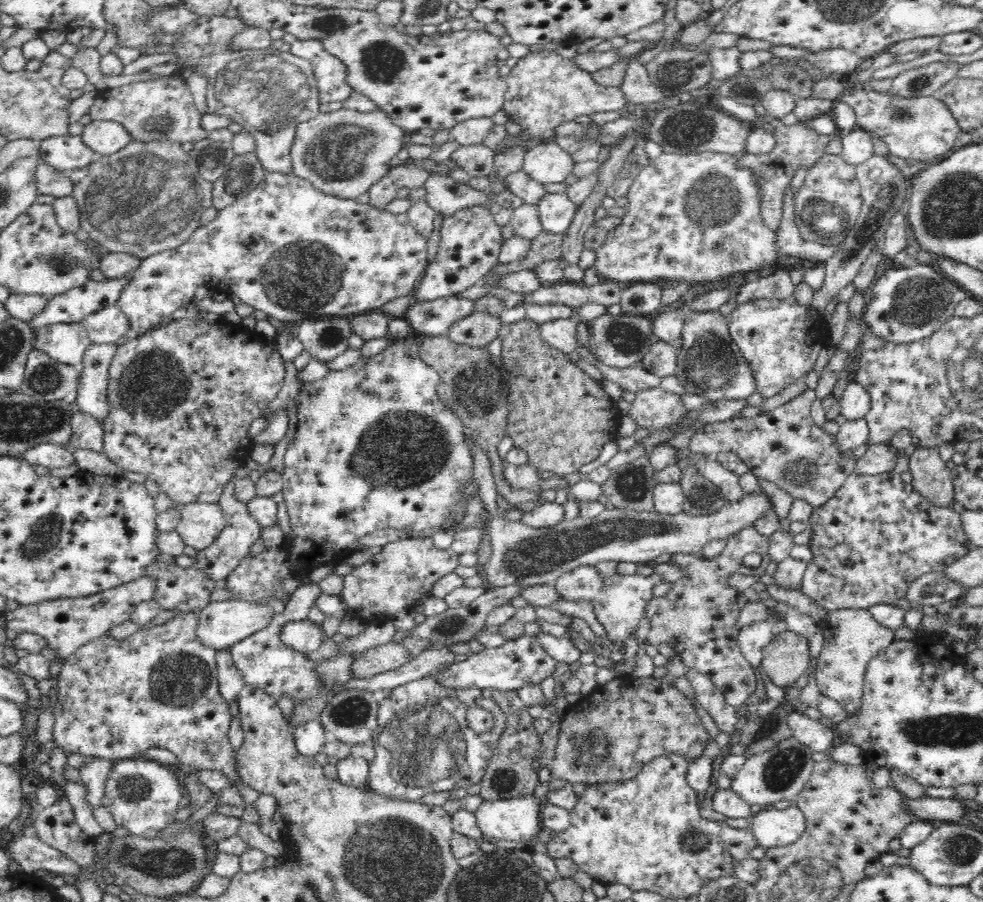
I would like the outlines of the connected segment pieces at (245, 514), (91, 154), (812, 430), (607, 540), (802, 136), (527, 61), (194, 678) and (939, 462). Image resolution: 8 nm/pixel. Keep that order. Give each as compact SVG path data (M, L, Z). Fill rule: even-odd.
M244 465L236 470L236 476L226 484L222 496L219 498L219 505L225 513L226 527L216 537L216 540L208 546L203 548L200 552L196 552L195 556L198 559L198 564L194 566L200 570L206 571L214 580L222 580L227 578L230 573L243 561L244 558L249 556L250 548L253 544L258 542L261 536L261 525L250 515L247 503L238 500L235 494L235 485L240 478L244 478L248 472L248 468Z
M52 135L37 142L41 162L60 171L86 168L98 156L82 139L82 135Z
M807 388L766 414L752 418L736 415L732 419L706 424L692 434L688 451L709 457L732 451L756 477L774 481L792 498L806 500L812 507L822 506L853 472L855 461L840 455L835 437L825 434L822 427L812 420L810 404L815 396L816 392Z
M768 493L743 494L734 502L726 502L718 510L709 513L660 514L654 509L630 510L606 506L596 518L576 516L562 520L556 526L533 528L521 520L492 518L489 524L492 553L486 563L486 580L497 587L522 585L531 587L554 583L563 572L580 566L596 566L598 562L636 562L644 564L662 554L693 554L700 556L703 546L711 540L735 537L748 526L755 525L772 510L772 498Z
M766 117L766 120L775 127L776 146L774 146L774 150L760 155L744 152L737 164L755 175L755 185L758 187L757 195L759 196L759 217L765 228L773 231L778 228L783 217L784 192L790 186L792 178L796 176L796 172L800 168L806 168L806 170L812 168L819 158L826 154L826 145L832 140L832 137L812 130L803 122L784 126L775 117Z
M545 48L541 52L530 51L520 58L506 76L505 85L503 110L510 122L520 126L520 140L528 142L556 142L556 128L561 124L578 116L622 110L628 105L621 87L604 86L596 82L593 74L578 67L574 60Z
M189 612L176 614L172 620L164 622L164 624L156 624L156 626L144 627L138 629L124 640L116 640L109 636L98 637L92 642L88 642L81 646L72 656L69 656L64 662L60 674L56 678L56 694L57 701L53 707L53 715L56 719L54 726L54 739L62 749L68 753L79 753L80 755L105 759L116 762L122 759L135 759L137 756L143 757L148 749L153 747L160 749L168 749L178 758L178 764L183 769L190 770L216 770L225 776L228 783L234 786L236 780L241 779L239 775L239 763L237 751L232 747L229 740L229 730L232 723L232 714L230 714L230 705L224 699L224 695L220 692L218 682L216 649L212 646L204 644L200 641L198 634L199 613Z
M918 445L910 456L908 468L912 473L912 488L922 498L936 506L952 507L955 501L953 478L938 448Z

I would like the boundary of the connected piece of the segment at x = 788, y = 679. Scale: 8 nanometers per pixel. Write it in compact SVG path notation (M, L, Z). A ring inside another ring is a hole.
M786 630L762 647L760 670L778 688L792 686L809 668L811 655L806 638Z

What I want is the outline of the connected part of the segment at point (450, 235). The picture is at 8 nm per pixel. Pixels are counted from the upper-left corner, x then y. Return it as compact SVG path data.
M471 206L457 210L452 216L443 218L440 228L440 247L435 258L429 262L422 278L412 293L415 302L427 302L436 300L436 298L448 297L480 284L485 276L498 265L498 254L504 238L501 234L501 226L494 221L494 215L488 208L483 206Z

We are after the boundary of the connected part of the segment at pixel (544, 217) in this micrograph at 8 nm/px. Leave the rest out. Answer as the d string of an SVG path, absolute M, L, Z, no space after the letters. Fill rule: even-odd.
M567 191L548 193L540 198L538 202L539 208L539 219L544 231L548 231L551 234L565 235L568 227L572 224L572 219L574 218L576 206L570 198L568 198Z

